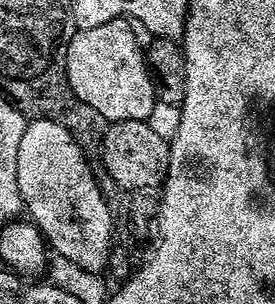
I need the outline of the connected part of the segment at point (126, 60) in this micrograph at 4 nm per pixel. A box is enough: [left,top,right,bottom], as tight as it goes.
[65,22,157,122]

